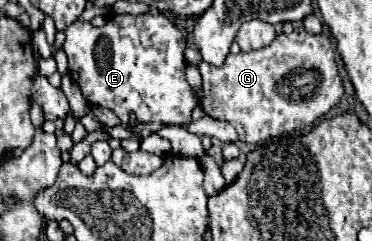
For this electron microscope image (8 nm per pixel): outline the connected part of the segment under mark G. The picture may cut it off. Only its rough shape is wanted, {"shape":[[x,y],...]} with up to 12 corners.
{"shape":[[305,27],[201,61],[199,105],[259,145],[345,95],[331,39]]}

